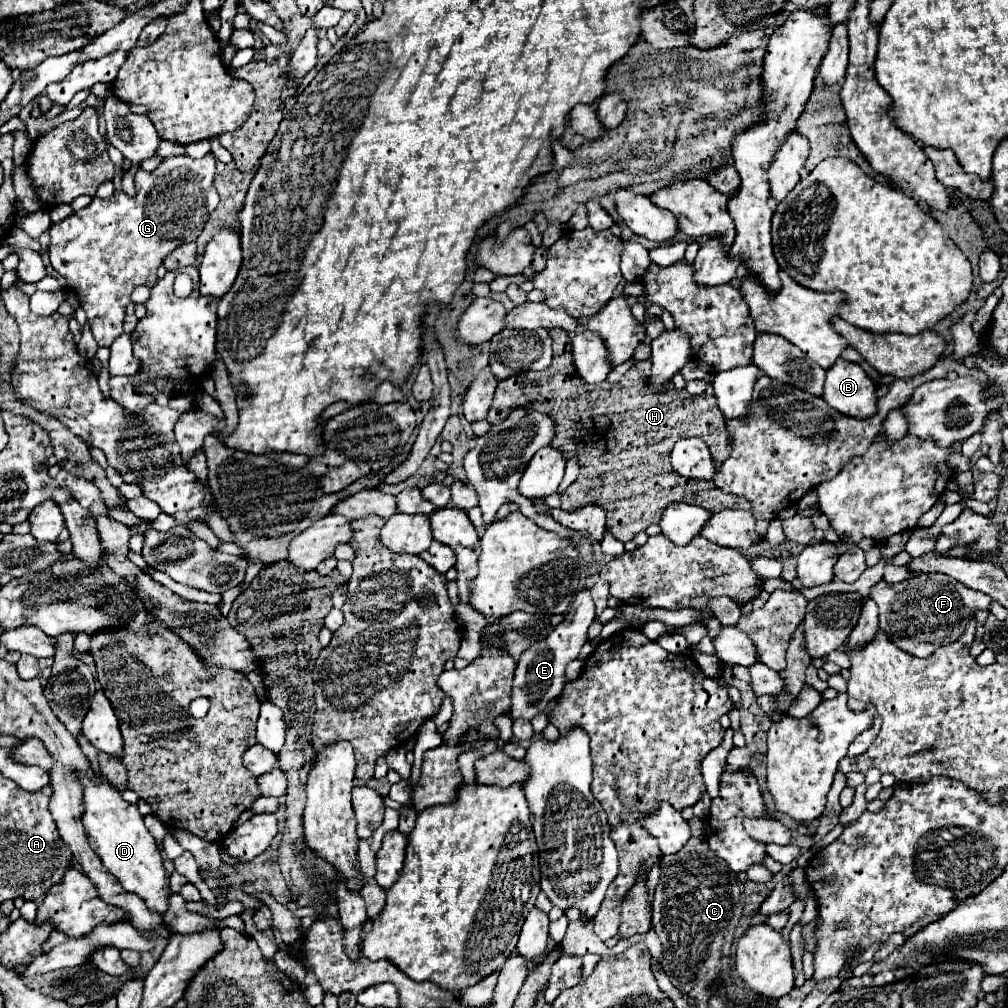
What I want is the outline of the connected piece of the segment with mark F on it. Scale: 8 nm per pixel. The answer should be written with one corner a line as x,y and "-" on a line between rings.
917,574
897,584
881,580
869,596
879,606
879,628
889,634
897,648
917,658
929,658
937,648
955,642
965,632
971,614
991,604
987,594
971,590
945,574

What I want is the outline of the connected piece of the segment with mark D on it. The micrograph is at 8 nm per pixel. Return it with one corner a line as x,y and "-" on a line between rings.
75,774
81,790
83,790
83,816
81,822
85,826
89,844
103,860
105,868
121,882
127,892
133,892
145,900
149,910
157,910
163,914
167,910
169,896
169,880
165,878
163,858
159,848
155,846
153,836
143,824
143,816
139,814
135,804
129,804
121,798
121,794
105,780
103,774

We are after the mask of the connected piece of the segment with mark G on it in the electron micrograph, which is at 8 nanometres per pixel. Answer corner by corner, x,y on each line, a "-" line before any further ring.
211,152
199,160
191,156
165,158
153,172
137,170
133,196
115,192
105,200
93,198
87,208
51,226
51,266
57,274
65,276
67,286
75,290
99,346
109,348
123,332
131,292
141,284
153,288
157,284
155,270
163,258
179,244
193,242
201,234
209,214
219,202
213,188
215,164
217,160

